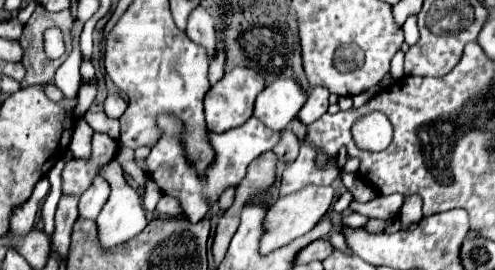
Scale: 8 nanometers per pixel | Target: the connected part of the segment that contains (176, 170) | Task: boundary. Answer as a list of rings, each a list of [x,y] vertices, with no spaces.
[[[162,113],[162,115],[158,115],[156,123],[158,123],[158,129],[162,135],[146,159],[148,175],[158,183],[162,193],[172,195],[182,201],[184,215],[192,223],[198,223],[200,219],[204,219],[208,215],[208,211],[212,209],[212,205],[218,201],[218,197],[228,187],[236,187],[244,179],[248,163],[252,159],[256,159],[258,155],[262,155],[264,151],[270,151],[278,143],[280,133],[282,133],[282,131],[268,129],[256,117],[250,117],[250,121],[246,121],[242,127],[230,129],[226,133],[212,133],[212,131],[208,133],[206,131],[206,139],[210,141],[208,145],[214,149],[214,159],[206,167],[206,173],[202,175],[194,165],[190,165],[190,159],[186,157],[186,147],[182,143],[184,141],[182,119],[174,117],[172,113]]]

